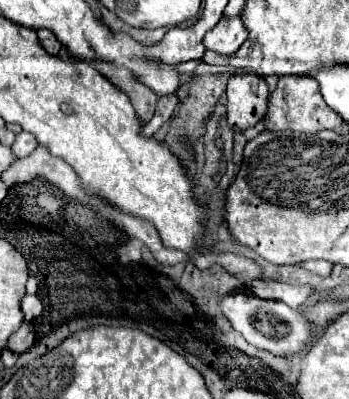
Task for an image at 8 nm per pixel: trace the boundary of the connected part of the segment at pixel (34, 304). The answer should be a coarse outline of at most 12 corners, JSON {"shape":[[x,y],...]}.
{"shape":[[25,295],[21,301],[25,321],[33,321],[43,313],[37,295]]}

